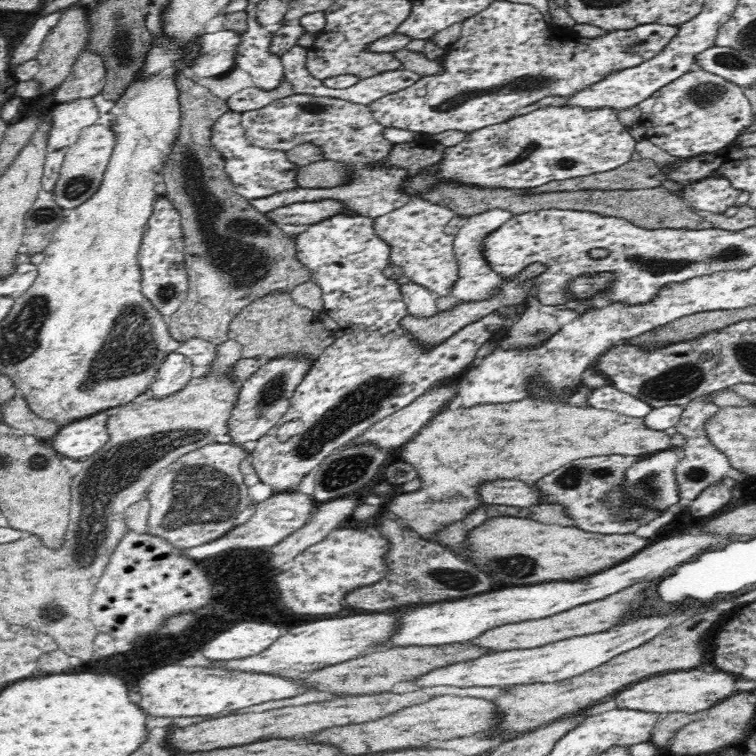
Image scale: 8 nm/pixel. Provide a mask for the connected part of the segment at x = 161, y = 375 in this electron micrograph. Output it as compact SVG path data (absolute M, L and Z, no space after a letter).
M175 352L168 354L152 384L154 398L166 398L180 392L190 382L192 370L194 364L186 356Z

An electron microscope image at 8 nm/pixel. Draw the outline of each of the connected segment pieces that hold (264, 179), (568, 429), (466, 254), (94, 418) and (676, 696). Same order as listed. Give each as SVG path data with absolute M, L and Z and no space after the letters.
M228 110L212 126L212 148L216 149L224 159L226 174L232 179L236 192L249 200L270 198L272 194L298 189L296 176L299 166L288 160L284 151L260 148L248 142L244 127L241 125L242 115L239 111Z
M524 398L524 400L518 400L516 402L506 402L506 404L484 404L478 406L472 406L472 408L464 408L461 406L456 410L451 410L448 405L444 406L434 418L431 418L429 424L420 430L420 433L414 435L405 445L402 445L402 453L400 454L400 460L412 464L416 469L417 476L422 481L420 490L413 493L402 493L400 495L392 497L388 503L386 503L386 509L392 514L396 514L397 518L407 529L415 530L420 537L438 543L438 537L436 534L442 532L444 526L450 526L452 522L456 520L462 520L464 516L467 516L470 511L484 506L479 500L478 490L480 490L480 484L484 482L492 482L492 480L520 480L525 483L535 484L540 478L558 470L561 466L567 465L569 462L588 458L592 455L611 455L620 454L628 455L638 458L643 458L646 455L652 455L654 453L670 449L674 447L671 444L671 437L664 431L652 430L646 427L643 418L634 418L631 416L624 416L609 410L602 410L594 407L576 407L568 405L568 403L562 403L562 401L542 401L534 398Z
M495 208L486 212L467 217L464 226L460 227L458 234L454 235L454 254L456 255L460 278L452 286L450 294L458 297L460 301L481 302L501 292L502 277L487 263L483 255L483 238L500 228L504 222L510 220L513 214L510 211Z
M100 412L62 426L52 437L52 446L62 457L82 462L108 442L106 420L106 412Z
M702 670L688 672L670 672L670 674L654 675L648 680L633 683L625 687L611 698L615 699L618 709L640 710L642 712L688 712L694 714L700 710L712 708L716 703L736 694L736 682L740 678L726 672L706 674Z

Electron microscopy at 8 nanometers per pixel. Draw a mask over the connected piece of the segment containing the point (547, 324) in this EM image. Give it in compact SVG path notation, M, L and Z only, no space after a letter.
M528 298L529 310L523 313L522 318L507 328L507 332L498 339L498 345L504 350L515 348L536 348L542 342L548 342L552 334L561 330L560 324L556 322L556 316L540 312L540 301L536 298Z

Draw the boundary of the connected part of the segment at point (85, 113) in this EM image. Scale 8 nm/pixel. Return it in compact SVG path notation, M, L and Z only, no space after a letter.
M93 98L56 104L52 110L52 121L47 134L47 152L60 148L68 149L68 146L78 140L84 128L96 125L96 120L98 109Z

